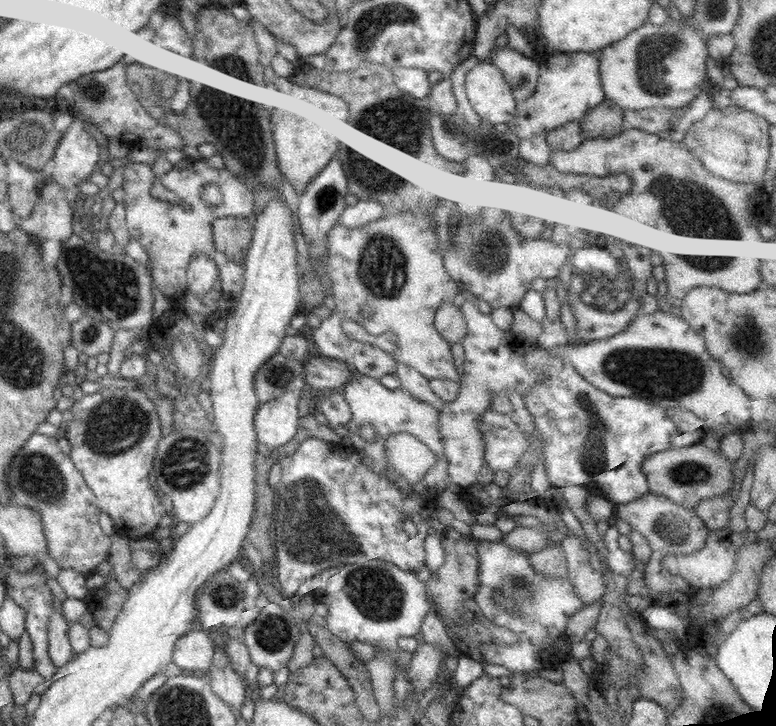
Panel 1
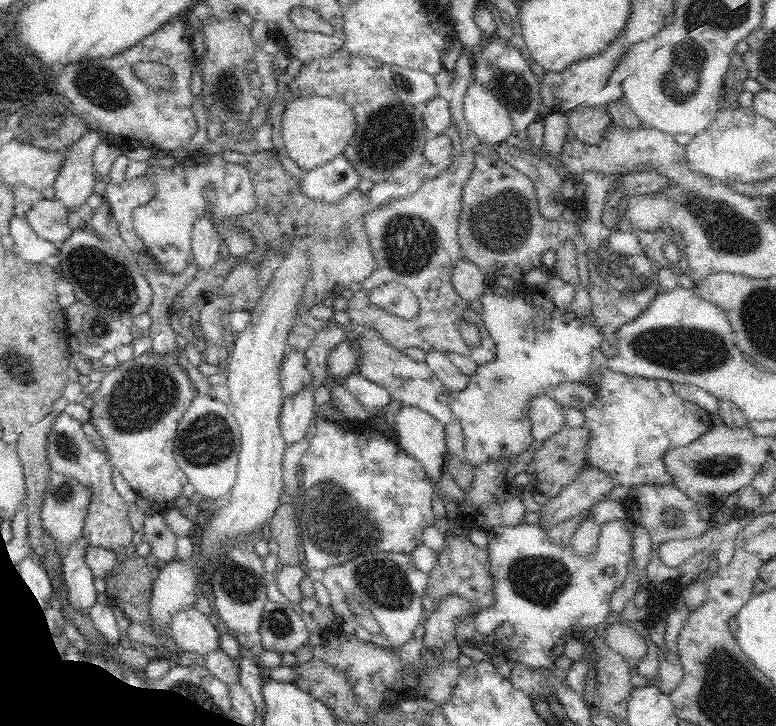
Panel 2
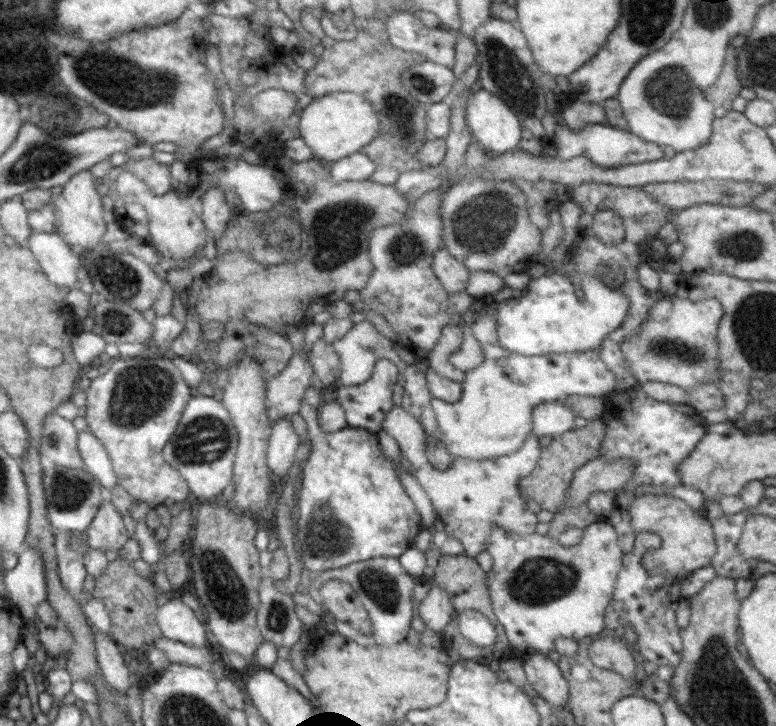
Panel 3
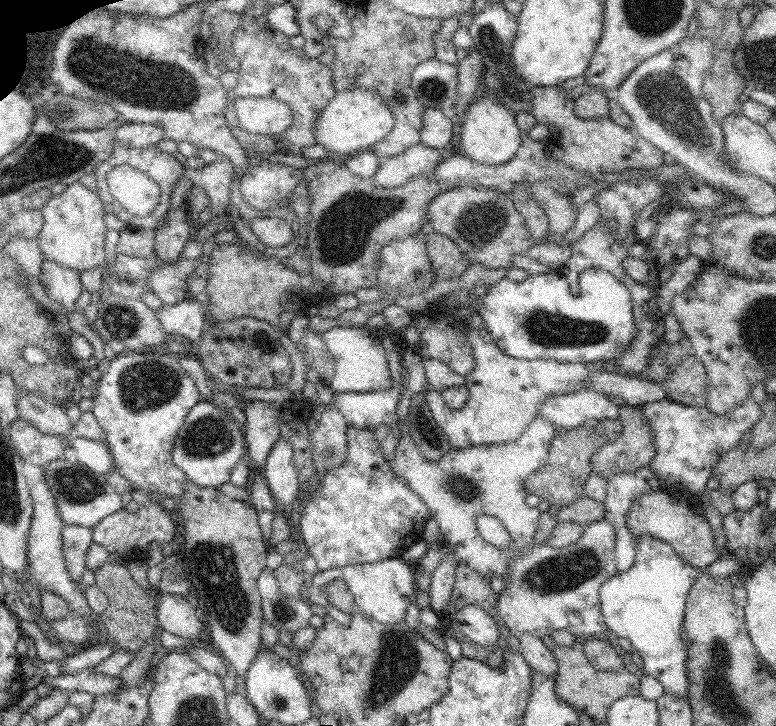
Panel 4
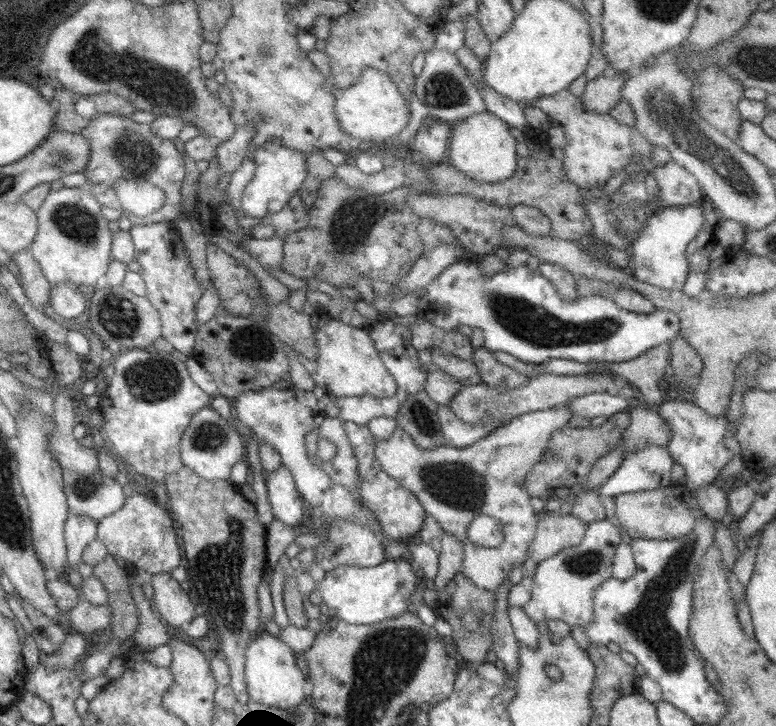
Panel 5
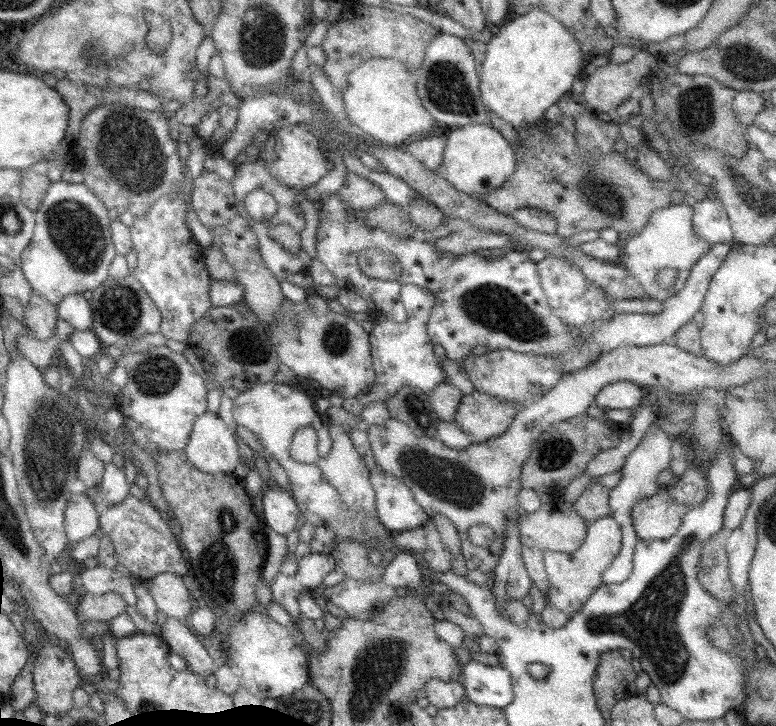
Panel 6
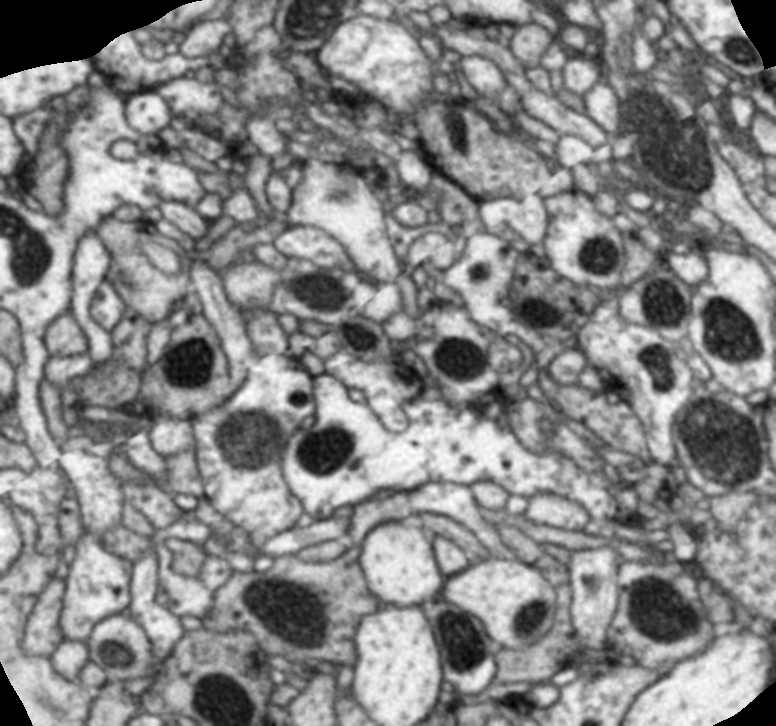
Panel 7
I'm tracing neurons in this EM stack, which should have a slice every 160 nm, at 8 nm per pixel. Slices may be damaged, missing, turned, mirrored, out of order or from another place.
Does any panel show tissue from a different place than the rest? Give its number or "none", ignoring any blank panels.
none

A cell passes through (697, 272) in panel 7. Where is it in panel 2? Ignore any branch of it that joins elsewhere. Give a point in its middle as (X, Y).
(33, 249)

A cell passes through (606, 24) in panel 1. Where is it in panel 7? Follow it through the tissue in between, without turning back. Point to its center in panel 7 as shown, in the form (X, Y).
(398, 674)

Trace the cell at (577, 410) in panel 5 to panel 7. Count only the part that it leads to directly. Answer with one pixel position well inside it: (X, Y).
(170, 436)

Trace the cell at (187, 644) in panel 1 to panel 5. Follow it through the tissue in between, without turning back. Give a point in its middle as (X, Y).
(169, 601)

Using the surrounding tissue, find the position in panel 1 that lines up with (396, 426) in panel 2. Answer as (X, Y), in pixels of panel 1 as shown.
(375, 445)

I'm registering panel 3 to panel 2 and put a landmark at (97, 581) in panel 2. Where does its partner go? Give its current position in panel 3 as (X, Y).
(88, 586)

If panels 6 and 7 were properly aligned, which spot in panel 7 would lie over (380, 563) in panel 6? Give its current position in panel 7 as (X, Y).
(302, 183)

